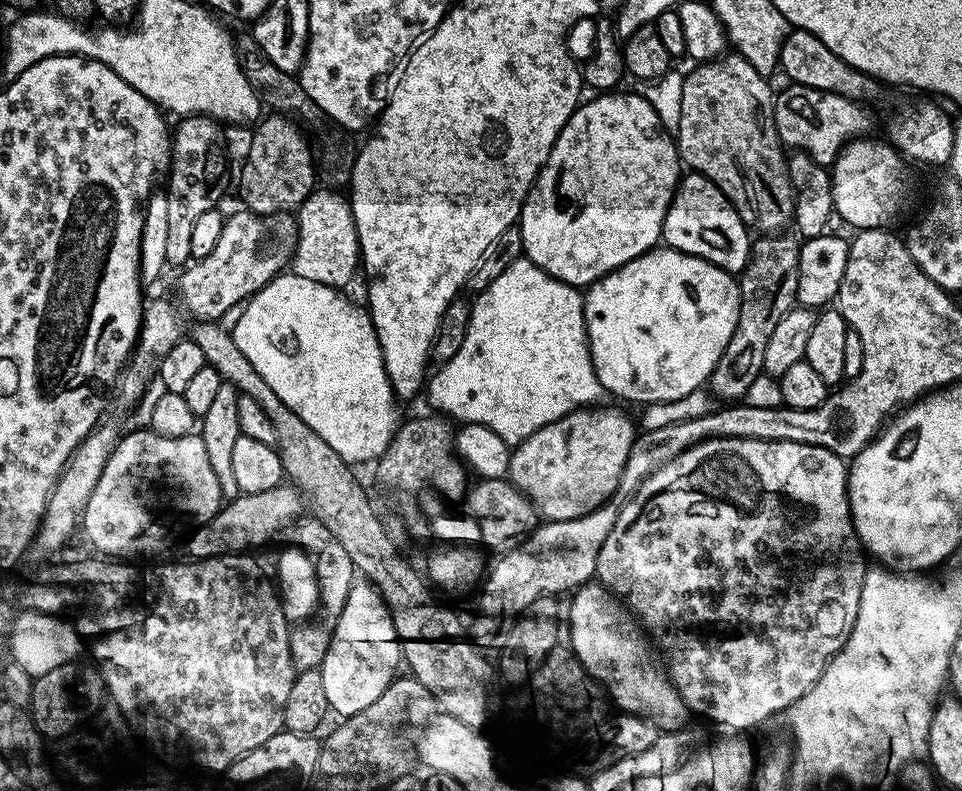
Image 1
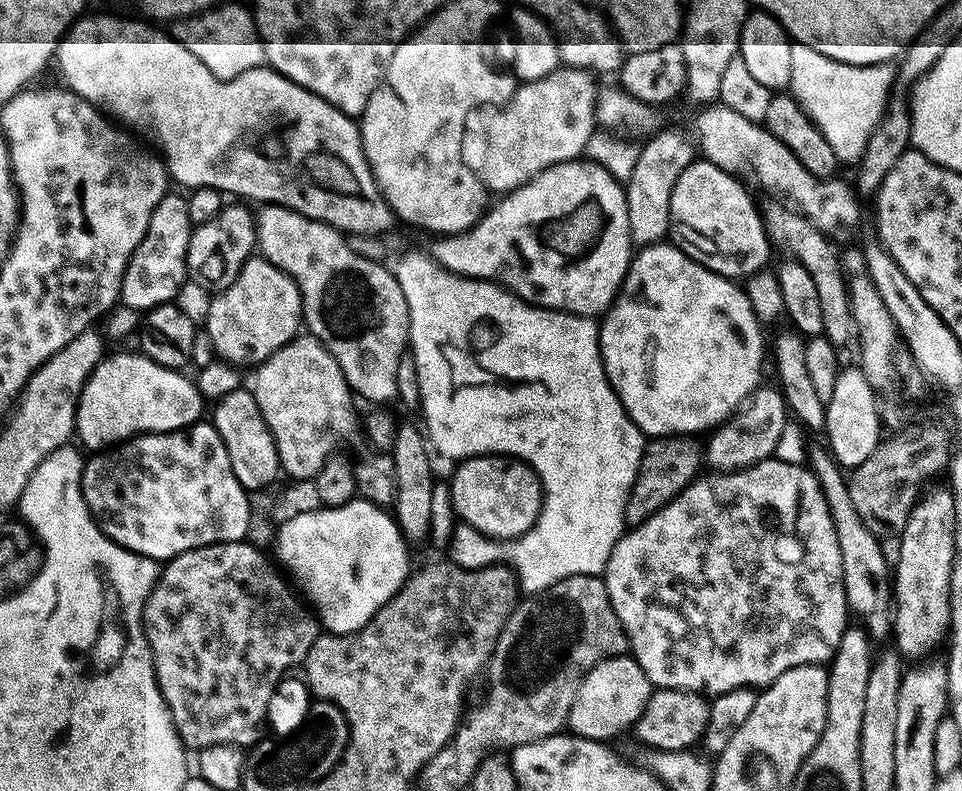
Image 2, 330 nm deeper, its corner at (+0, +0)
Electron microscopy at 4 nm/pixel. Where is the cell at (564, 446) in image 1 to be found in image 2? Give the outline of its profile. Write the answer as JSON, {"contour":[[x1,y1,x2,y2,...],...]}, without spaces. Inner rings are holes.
{"contour":[[503,454,487,456,469,456,455,465,456,473,450,476,452,487,453,510,463,523,469,524,482,534,495,537,497,540,509,540,520,536,534,526,540,516,540,507,544,501,544,487,540,478,529,464]]}

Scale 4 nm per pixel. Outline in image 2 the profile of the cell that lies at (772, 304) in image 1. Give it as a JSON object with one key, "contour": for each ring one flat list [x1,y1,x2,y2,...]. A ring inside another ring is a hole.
{"contour":[[673,434,657,436,645,443,642,462,638,466,638,474,634,478,634,486,626,502,625,525,635,526,646,522,650,514,665,508,687,484,692,483,697,476,701,475,706,456,702,451,701,441,699,444,696,440,699,439,688,434]]}

